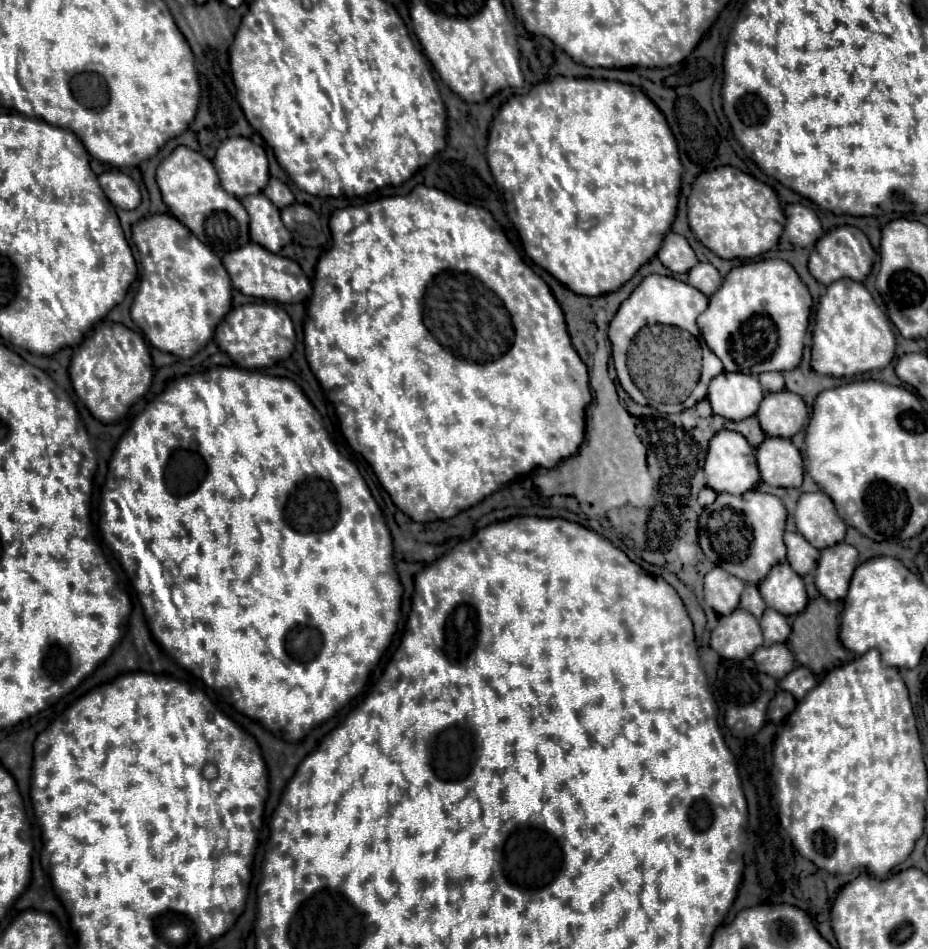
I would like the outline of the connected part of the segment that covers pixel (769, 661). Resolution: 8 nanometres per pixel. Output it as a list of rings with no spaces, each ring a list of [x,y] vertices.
[[[786,644],[780,646],[760,646],[752,654],[752,660],[756,662],[756,668],[776,680],[784,678],[788,672],[794,670],[794,658],[792,652],[786,648]]]

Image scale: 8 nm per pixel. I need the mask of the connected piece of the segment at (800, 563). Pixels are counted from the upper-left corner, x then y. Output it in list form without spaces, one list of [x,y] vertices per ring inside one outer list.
[[[786,532],[784,534],[784,544],[788,548],[788,564],[796,574],[806,576],[816,570],[818,562],[818,550],[806,542],[806,538],[798,532]]]

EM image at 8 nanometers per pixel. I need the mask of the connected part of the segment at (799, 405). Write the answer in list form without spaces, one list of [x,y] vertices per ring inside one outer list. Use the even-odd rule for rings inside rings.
[[[788,390],[766,394],[764,402],[760,404],[760,410],[756,412],[762,430],[768,436],[780,438],[792,438],[796,432],[800,432],[806,422],[806,416],[808,408],[804,400]]]

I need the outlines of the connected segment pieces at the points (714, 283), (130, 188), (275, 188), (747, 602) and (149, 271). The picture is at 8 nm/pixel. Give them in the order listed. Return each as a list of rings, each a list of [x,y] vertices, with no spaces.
[[[700,262],[688,272],[688,284],[696,286],[706,296],[712,296],[720,288],[722,276],[710,262]]]
[[[112,170],[112,172],[104,172],[102,176],[98,176],[98,182],[114,208],[122,208],[122,210],[138,208],[140,190],[130,176],[118,170]]]
[[[270,178],[264,194],[272,200],[272,204],[276,208],[284,208],[284,206],[290,206],[294,202],[294,194],[290,192],[290,188],[284,182],[276,180],[276,178]]]
[[[746,584],[744,594],[742,594],[742,600],[740,600],[740,608],[742,610],[748,610],[754,618],[760,618],[764,614],[766,604],[764,604],[764,600],[762,600],[756,584]]]
[[[156,214],[132,228],[132,240],[140,254],[142,280],[130,314],[146,340],[162,352],[180,358],[194,356],[212,338],[218,322],[232,306],[232,284],[220,258],[208,250],[172,214]]]

